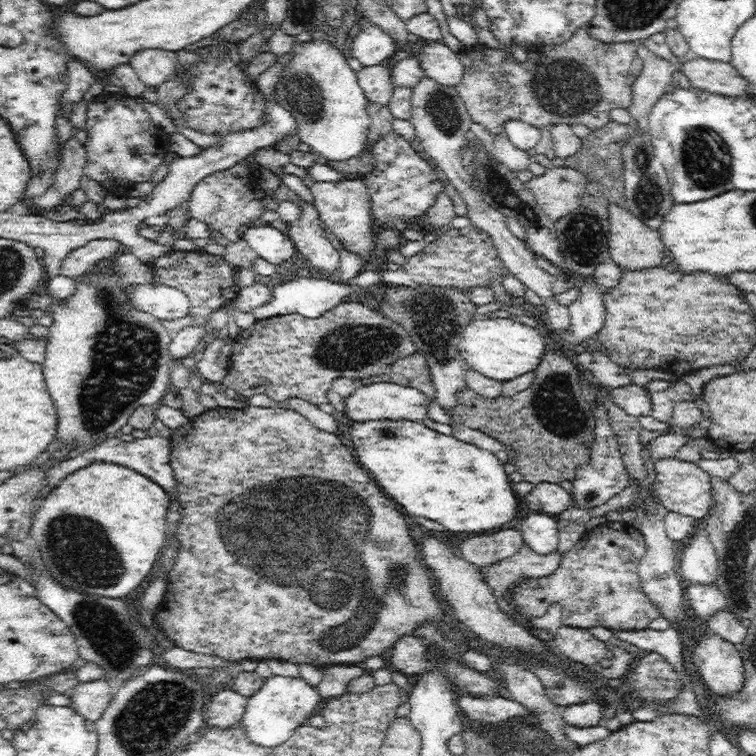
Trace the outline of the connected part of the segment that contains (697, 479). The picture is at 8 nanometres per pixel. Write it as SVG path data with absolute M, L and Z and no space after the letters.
M668 457L654 462L656 478L652 480L653 491L660 504L669 512L678 512L702 522L714 508L711 474L702 470L695 462Z

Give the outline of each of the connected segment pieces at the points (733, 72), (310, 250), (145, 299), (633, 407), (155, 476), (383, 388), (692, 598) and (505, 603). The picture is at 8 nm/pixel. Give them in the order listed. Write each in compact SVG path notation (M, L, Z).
M699 57L681 64L679 70L694 89L726 97L742 96L748 90L746 79L729 63Z
M302 204L302 214L289 224L288 235L296 250L307 259L314 275L336 278L340 274L340 255L324 236L324 226L314 205Z
M131 284L127 293L131 306L160 320L182 318L190 306L190 299L184 292L165 284Z
M636 382L616 388L616 390L607 390L607 388L592 386L596 390L599 389L597 401L610 397L612 401L618 403L618 406L624 409L629 415L638 417L651 414L652 401L650 393L646 391L644 386L641 387Z
M135 434L135 440L132 440L132 442L124 442L124 440L114 436L102 441L101 443L95 444L92 448L82 452L75 458L64 458L64 462L58 462L58 464L55 464L52 468L46 471L46 473L48 473L48 476L46 476L46 486L42 488L43 494L36 499L35 503L37 504L37 510L42 506L42 502L44 502L44 499L49 495L49 492L63 478L66 478L66 475L76 472L76 470L86 466L88 463L106 461L120 463L120 465L130 467L136 470L136 472L152 479L152 481L158 483L158 485L164 487L164 490L173 500L168 512L168 522L170 522L170 527L176 526L176 524L182 520L182 507L180 507L180 503L178 503L178 499L176 499L175 478L173 477L173 468L169 463L171 451L170 445L171 440L162 437L160 434L152 437Z
M367 382L356 388L348 398L344 400L345 409L350 418L360 420L410 420L421 421L428 416L428 405L432 399L418 389L402 386L390 382Z
M688 584L685 585L685 592L692 610L701 619L708 620L710 614L714 616L714 612L725 608L726 597L715 584Z
M528 545L510 558L504 558L492 566L480 567L485 583L491 588L498 606L504 612L510 612L510 590L530 578L543 578L550 576L560 566L562 554L554 550L545 556L536 554Z

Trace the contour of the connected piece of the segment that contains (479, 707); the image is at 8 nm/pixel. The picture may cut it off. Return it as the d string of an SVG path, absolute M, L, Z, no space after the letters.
M456 695L456 704L464 716L489 727L496 724L502 727L502 722L512 717L532 714L525 706L515 700L510 700L498 695L478 697Z

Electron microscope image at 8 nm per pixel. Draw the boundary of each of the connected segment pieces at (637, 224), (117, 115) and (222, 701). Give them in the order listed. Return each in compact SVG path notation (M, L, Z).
M609 204L609 239L608 250L613 260L622 270L642 270L662 264L666 248L660 238L659 230L646 226L636 218L628 209L617 204Z
M103 95L88 104L86 112L86 126L88 140L85 144L87 151L87 166L85 174L92 180L101 184L110 194L114 194L119 200L129 197L128 191L134 188L138 182L150 181L152 174L164 161L170 145L170 134L164 129L152 123L149 114L142 108L134 97L112 97Z
M231 687L207 697L204 706L206 728L226 729L237 726L245 711L247 698L238 694Z

